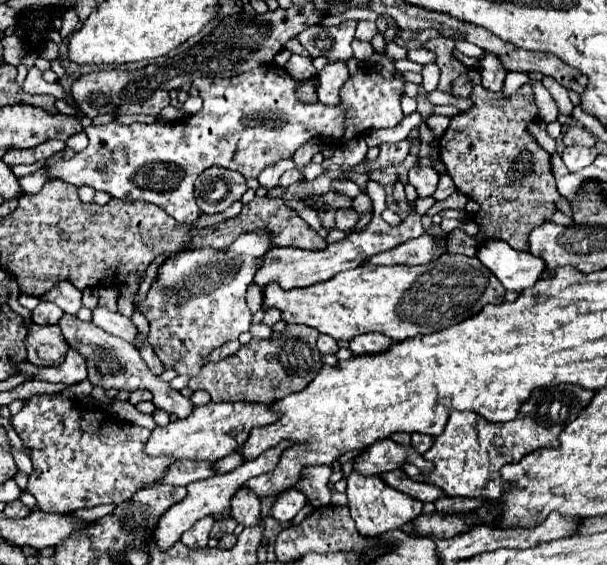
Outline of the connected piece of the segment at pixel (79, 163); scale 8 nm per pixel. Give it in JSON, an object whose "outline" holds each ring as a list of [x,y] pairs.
{"outline":[[[272,64],[272,66],[258,66],[258,68],[254,68],[254,70],[248,70],[248,72],[244,72],[244,74],[238,74],[238,76],[234,76],[234,78],[196,78],[192,84],[198,88],[198,94],[200,94],[200,98],[204,100],[204,106],[202,106],[200,112],[196,112],[196,114],[192,114],[192,116],[188,116],[188,118],[170,122],[170,124],[154,122],[154,124],[130,124],[130,126],[124,126],[124,124],[118,124],[118,122],[110,122],[110,124],[106,124],[106,126],[88,126],[84,132],[86,132],[90,144],[88,144],[82,152],[76,152],[74,158],[70,158],[70,160],[58,158],[56,162],[48,162],[48,164],[44,166],[48,180],[62,180],[62,182],[68,182],[68,184],[72,184],[72,186],[76,186],[76,188],[80,188],[80,186],[90,186],[90,188],[94,188],[94,190],[102,190],[102,192],[110,194],[112,198],[120,198],[120,200],[126,200],[126,202],[136,202],[136,200],[154,202],[156,206],[160,206],[162,210],[166,210],[166,214],[170,214],[174,220],[178,220],[178,222],[182,222],[182,224],[192,224],[192,222],[200,216],[200,210],[198,210],[198,206],[194,204],[194,180],[196,180],[206,168],[224,166],[224,168],[230,168],[230,170],[240,172],[244,178],[258,178],[260,172],[262,172],[264,168],[274,166],[278,160],[292,158],[294,152],[296,152],[304,142],[308,142],[308,140],[314,140],[314,138],[316,138],[316,140],[320,140],[322,144],[328,144],[328,146],[344,146],[344,144],[350,142],[352,138],[356,138],[356,136],[360,136],[360,134],[364,134],[364,132],[368,132],[368,130],[372,130],[372,128],[394,128],[394,126],[404,118],[402,108],[400,108],[400,98],[402,98],[402,94],[404,94],[404,76],[402,76],[402,72],[396,70],[396,72],[392,74],[392,78],[384,78],[384,76],[380,74],[380,70],[378,70],[376,66],[372,66],[372,64],[362,64],[354,74],[350,74],[350,78],[348,78],[348,80],[344,82],[344,86],[340,88],[340,102],[338,102],[336,106],[324,106],[320,100],[318,100],[318,102],[312,102],[312,104],[302,102],[302,100],[296,96],[296,88],[300,86],[300,82],[294,80],[282,66],[274,66],[274,64]]]}

